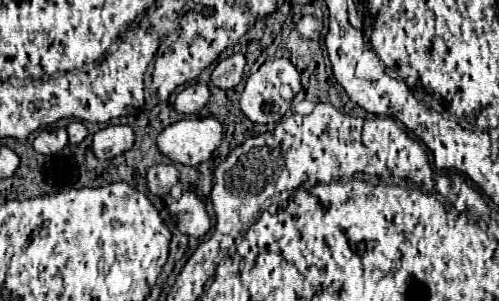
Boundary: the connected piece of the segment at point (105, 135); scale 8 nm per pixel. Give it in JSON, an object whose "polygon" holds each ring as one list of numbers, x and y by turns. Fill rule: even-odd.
{"polygon":[[109,125,93,135,93,153,99,159,117,157,133,147,135,133,129,125]]}

